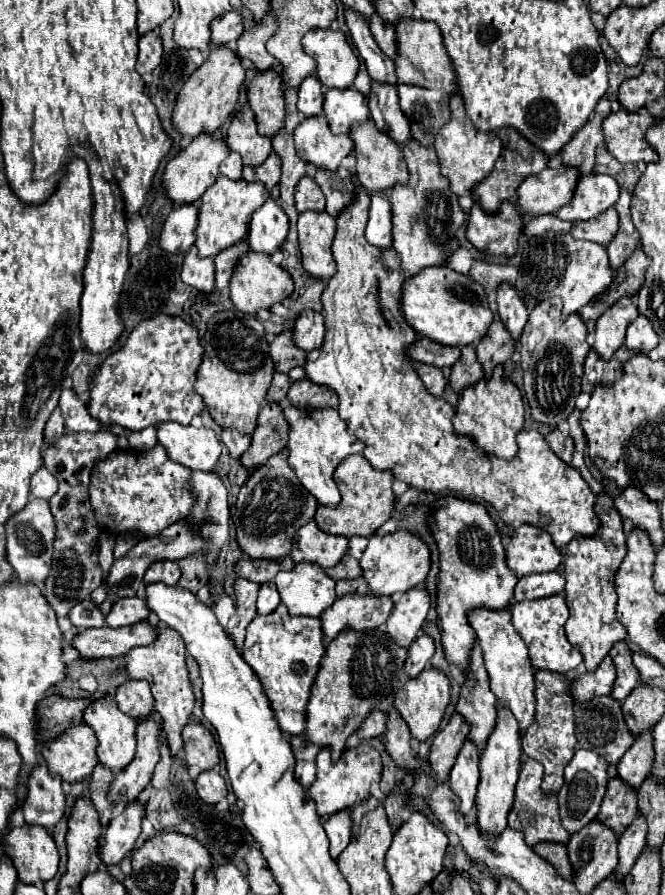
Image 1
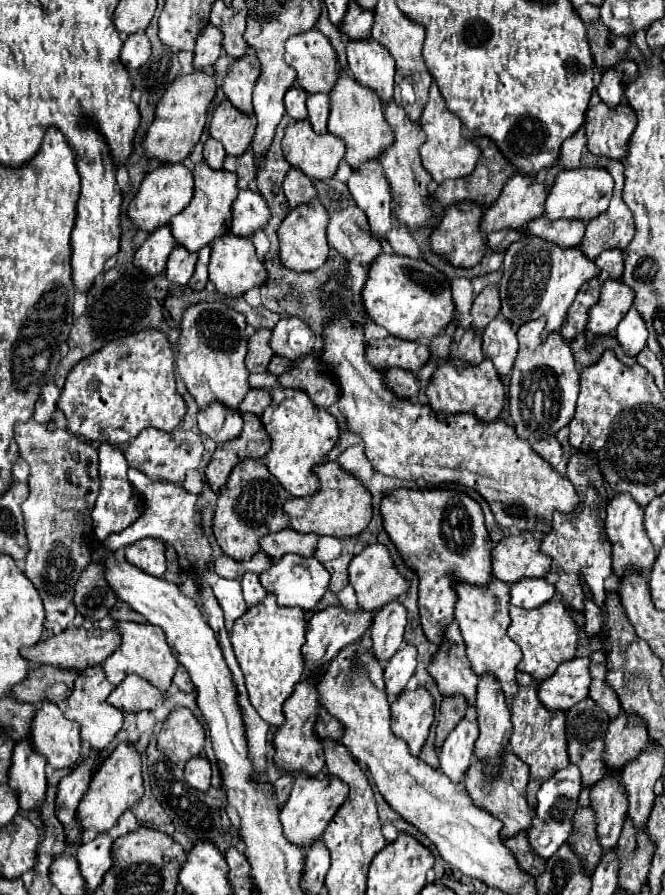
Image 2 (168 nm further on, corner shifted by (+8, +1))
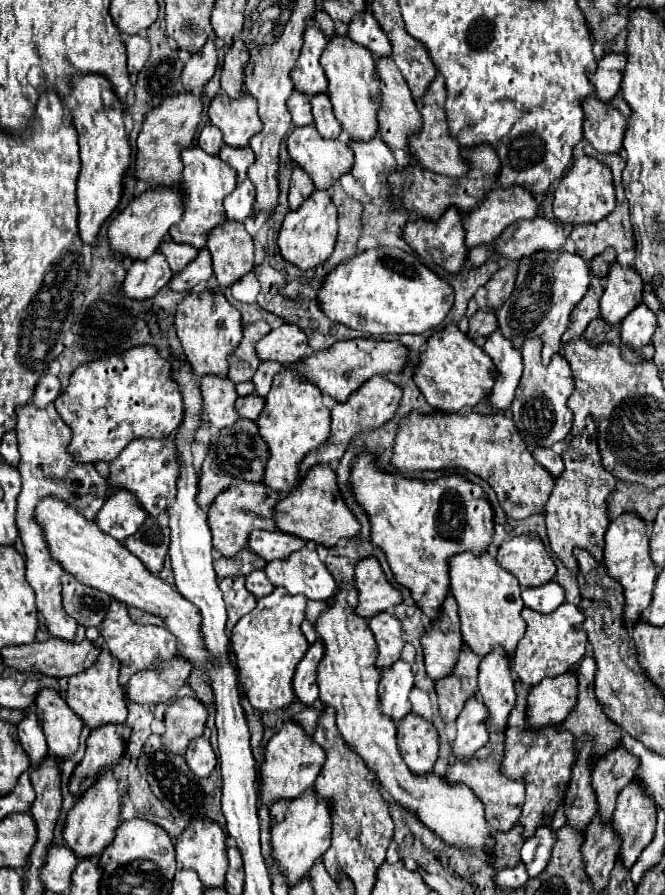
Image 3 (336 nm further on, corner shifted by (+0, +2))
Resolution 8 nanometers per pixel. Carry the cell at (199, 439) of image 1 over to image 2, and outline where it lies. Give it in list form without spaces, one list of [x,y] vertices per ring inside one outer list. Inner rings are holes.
[[[149,428],[137,436],[137,440],[129,442],[125,448],[125,460],[131,468],[141,470],[149,480],[157,482],[173,482],[179,484],[185,480],[187,470],[193,470],[201,462],[203,444],[201,436],[191,430],[173,430],[173,432],[157,432],[155,428]]]

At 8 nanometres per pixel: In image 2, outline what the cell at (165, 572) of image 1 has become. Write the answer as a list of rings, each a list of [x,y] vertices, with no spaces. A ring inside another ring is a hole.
[[[145,538],[125,548],[125,558],[151,576],[161,578],[165,572],[165,544],[157,538]]]

